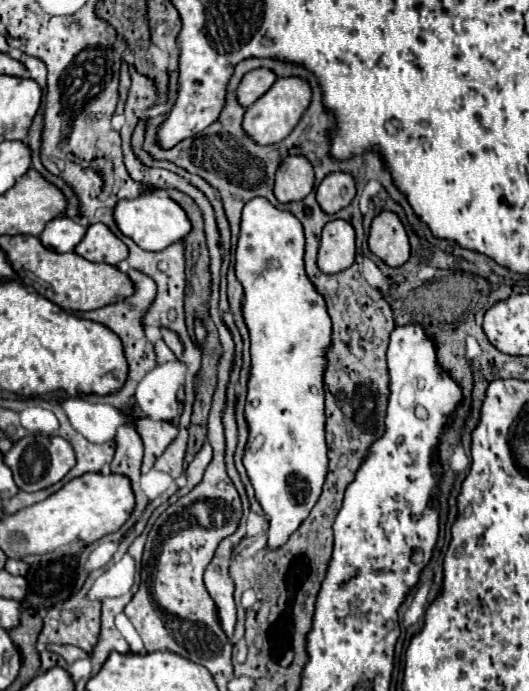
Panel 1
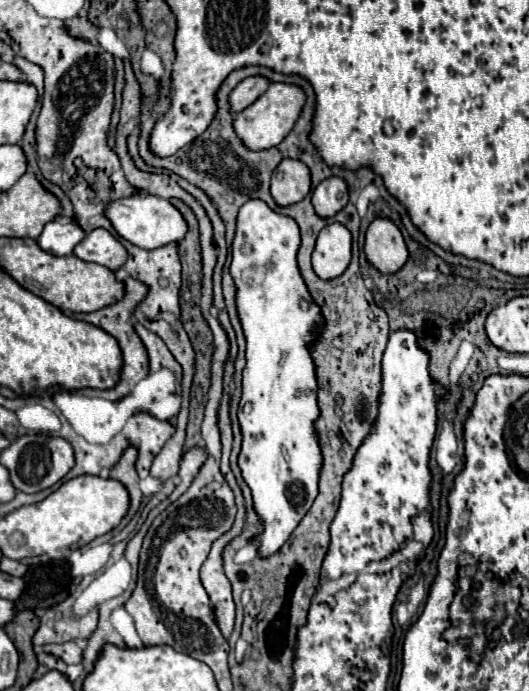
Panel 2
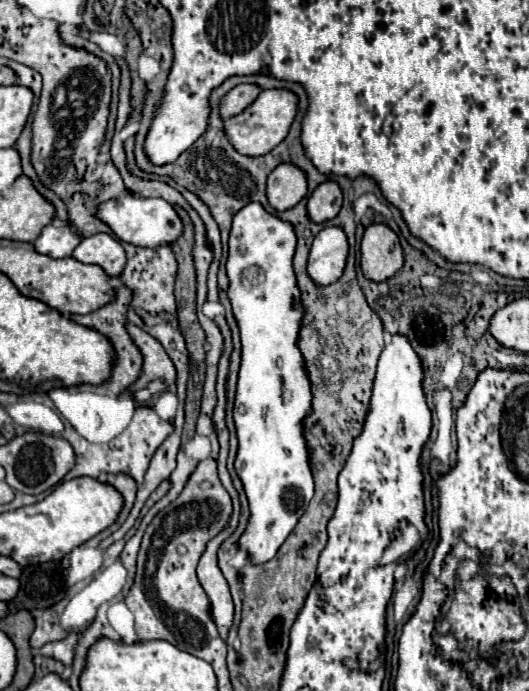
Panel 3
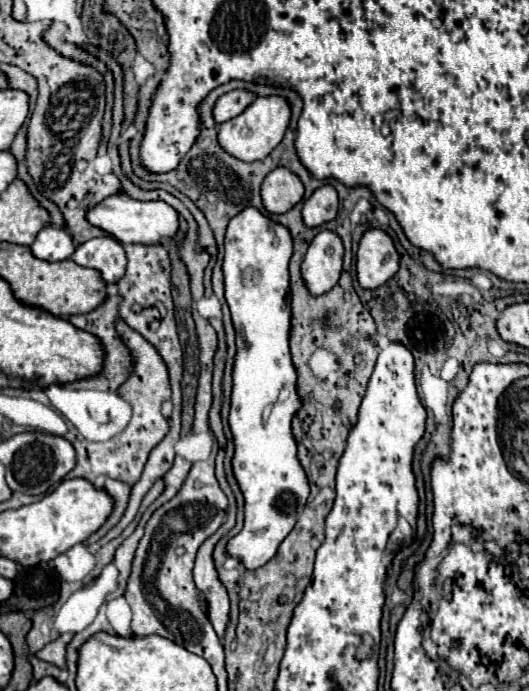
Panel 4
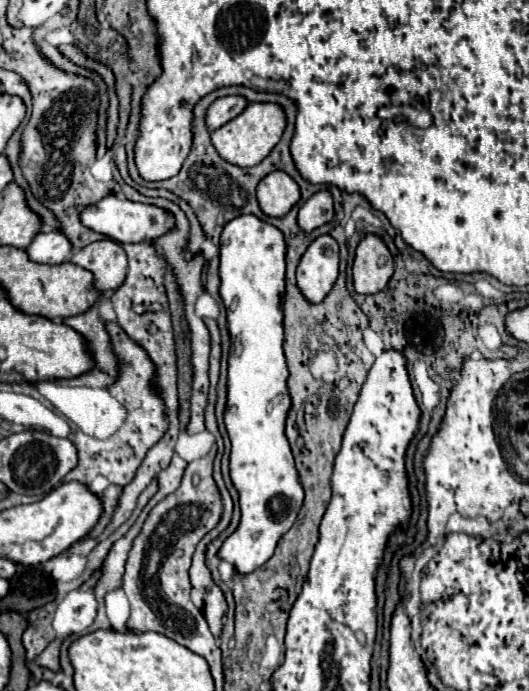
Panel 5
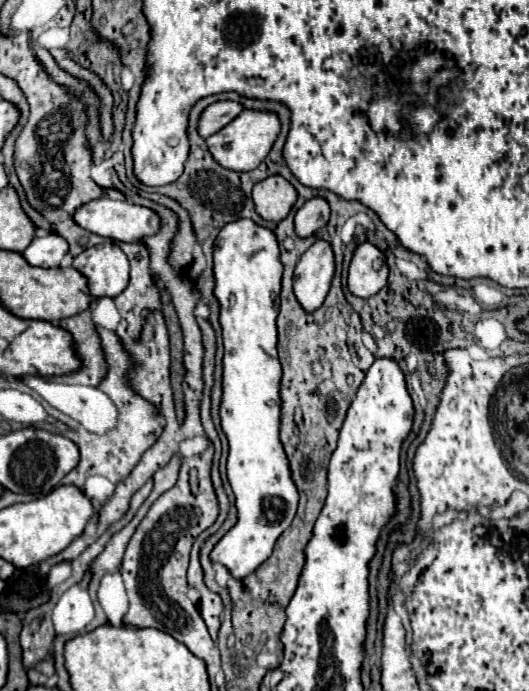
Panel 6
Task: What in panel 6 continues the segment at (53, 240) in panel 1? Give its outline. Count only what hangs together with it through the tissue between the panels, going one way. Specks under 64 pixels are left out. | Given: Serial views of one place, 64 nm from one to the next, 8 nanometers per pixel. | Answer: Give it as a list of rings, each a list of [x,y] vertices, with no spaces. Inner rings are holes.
[[[50,232],[44,238],[34,238],[32,244],[24,250],[24,258],[32,266],[42,268],[56,268],[60,266],[60,260],[68,254],[68,242],[62,236],[56,236]]]

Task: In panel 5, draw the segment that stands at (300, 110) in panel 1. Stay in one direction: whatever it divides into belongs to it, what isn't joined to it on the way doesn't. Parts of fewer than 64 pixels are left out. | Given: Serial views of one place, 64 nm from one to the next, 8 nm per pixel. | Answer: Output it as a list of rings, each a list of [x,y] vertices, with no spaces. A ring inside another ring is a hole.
[[[252,102],[240,116],[236,116],[234,120],[226,122],[216,132],[212,132],[212,144],[224,160],[248,168],[268,156],[268,152],[278,144],[284,128],[286,128],[286,112],[278,104]]]

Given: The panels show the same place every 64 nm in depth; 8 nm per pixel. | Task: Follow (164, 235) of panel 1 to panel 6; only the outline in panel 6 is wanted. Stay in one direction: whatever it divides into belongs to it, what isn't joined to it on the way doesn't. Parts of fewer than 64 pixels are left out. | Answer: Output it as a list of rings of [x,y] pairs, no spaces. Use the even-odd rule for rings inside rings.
[[[98,198],[98,200],[92,200],[88,204],[84,204],[82,208],[76,210],[74,214],[74,220],[98,234],[98,236],[104,236],[104,238],[110,238],[110,240],[116,240],[116,242],[140,242],[144,236],[154,236],[156,232],[160,232],[160,216],[146,208],[146,206],[138,206],[138,204],[130,204],[130,202],[120,202],[120,200],[110,200],[110,198]]]

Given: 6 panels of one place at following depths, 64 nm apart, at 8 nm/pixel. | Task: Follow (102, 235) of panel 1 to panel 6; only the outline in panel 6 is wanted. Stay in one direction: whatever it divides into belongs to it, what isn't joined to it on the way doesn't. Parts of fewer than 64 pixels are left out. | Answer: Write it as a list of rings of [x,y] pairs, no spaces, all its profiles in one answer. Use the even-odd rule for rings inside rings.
[[[110,242],[84,250],[74,258],[72,266],[88,278],[90,294],[94,298],[102,298],[102,296],[114,298],[128,286],[130,266],[126,254],[118,244],[116,248]]]

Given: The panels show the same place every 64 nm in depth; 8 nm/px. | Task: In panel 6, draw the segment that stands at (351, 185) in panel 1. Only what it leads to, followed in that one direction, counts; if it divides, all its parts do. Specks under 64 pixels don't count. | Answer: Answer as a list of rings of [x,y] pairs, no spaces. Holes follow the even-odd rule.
[[[316,196],[312,200],[308,200],[298,212],[296,212],[296,218],[294,218],[294,224],[296,224],[296,234],[306,238],[306,236],[312,236],[318,228],[326,226],[326,222],[330,220],[330,204]]]

